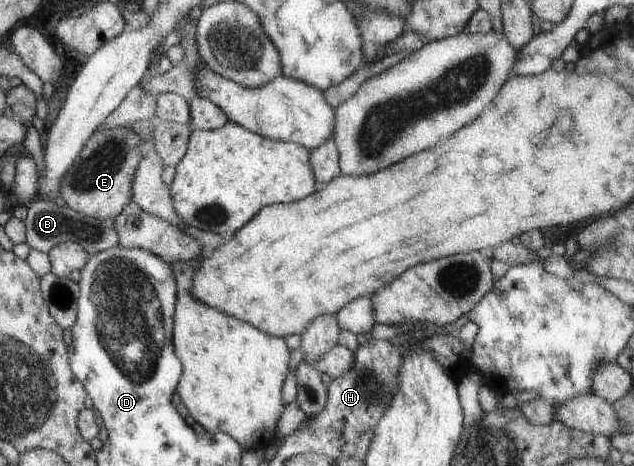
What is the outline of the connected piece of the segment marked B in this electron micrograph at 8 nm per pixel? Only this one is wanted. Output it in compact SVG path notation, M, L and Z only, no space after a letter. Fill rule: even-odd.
M44 197L32 198L28 205L27 216L23 221L27 230L28 246L43 253L48 254L51 248L66 241L78 242L92 257L102 250L119 246L114 218L92 218L68 206L59 206Z

